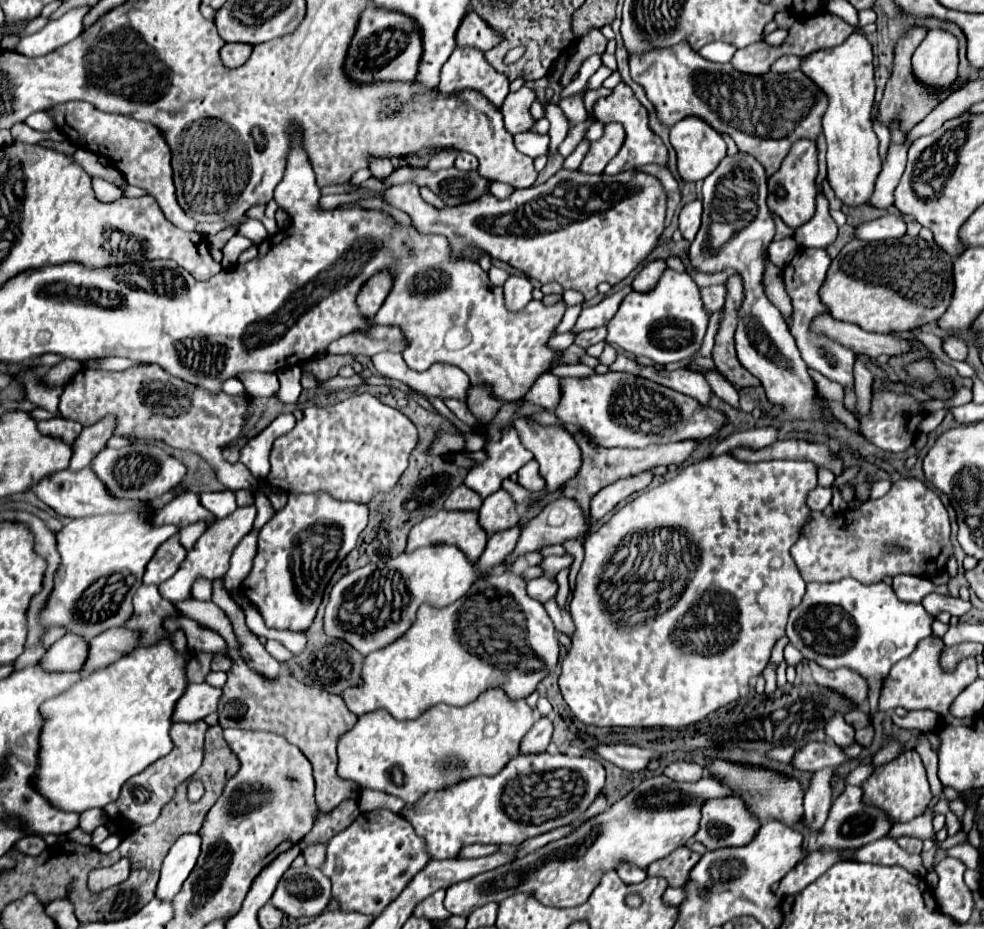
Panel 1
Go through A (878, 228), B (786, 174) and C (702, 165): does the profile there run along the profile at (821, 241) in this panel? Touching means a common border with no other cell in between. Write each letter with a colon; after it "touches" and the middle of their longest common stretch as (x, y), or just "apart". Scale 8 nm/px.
A: apart
B: touches (813, 213)
C: apart

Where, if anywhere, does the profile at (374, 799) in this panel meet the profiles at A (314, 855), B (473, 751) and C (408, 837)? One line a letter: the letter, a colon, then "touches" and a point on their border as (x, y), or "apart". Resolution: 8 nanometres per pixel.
A: apart
B: touches (386, 793)
C: touches (381, 808)

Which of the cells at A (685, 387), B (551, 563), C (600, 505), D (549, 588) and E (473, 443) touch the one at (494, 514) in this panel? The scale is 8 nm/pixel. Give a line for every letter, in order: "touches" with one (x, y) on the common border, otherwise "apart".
A: apart
B: apart
C: apart
D: apart
E: apart

